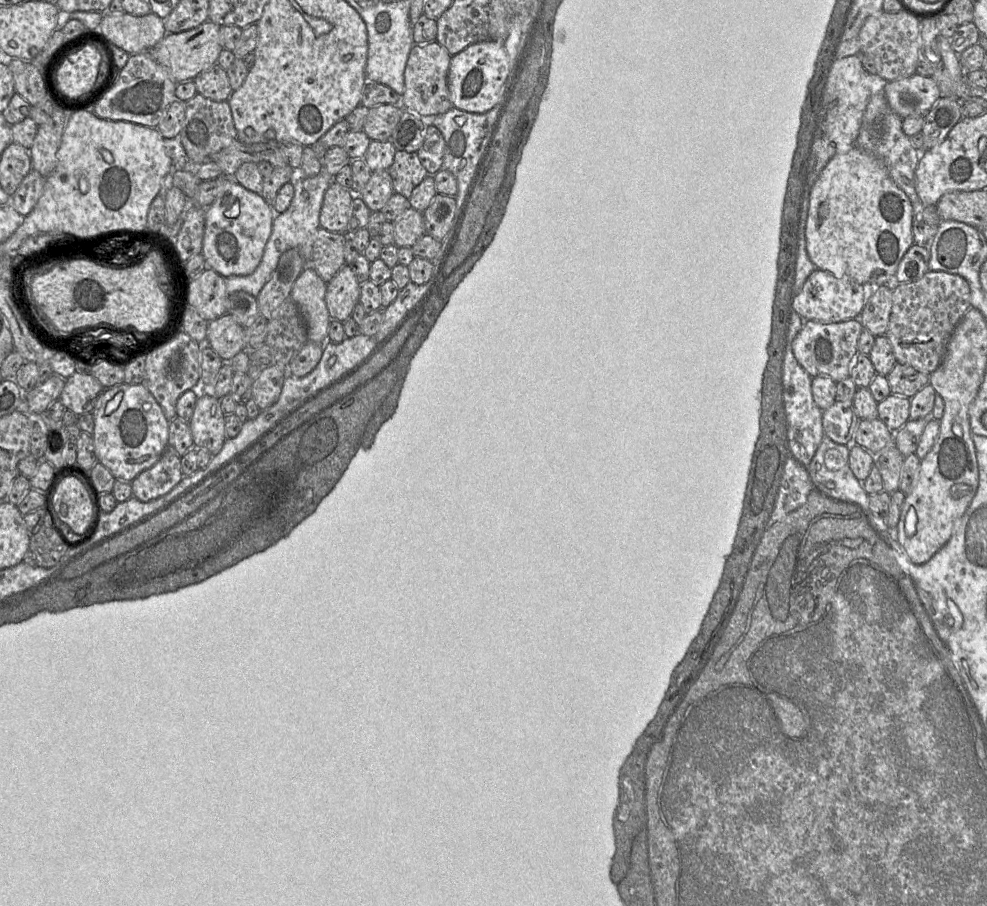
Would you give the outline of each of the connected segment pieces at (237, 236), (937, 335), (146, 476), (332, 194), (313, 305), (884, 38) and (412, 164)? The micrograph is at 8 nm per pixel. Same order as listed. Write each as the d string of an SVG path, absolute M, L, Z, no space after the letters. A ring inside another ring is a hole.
M234 179L228 183L225 191L213 201L205 212L205 230L202 252L207 269L212 269L224 278L229 276L249 275L255 271L261 262L266 243L272 232L275 212L262 195L252 192Z
M927 271L921 278L892 289L892 310L885 336L889 339L898 364L932 374L941 364L949 340L971 307L968 282L958 274Z
M168 446L152 467L131 482L132 496L143 502L155 500L168 494L182 479L181 456Z
M333 182L326 190L319 216L320 227L330 232L345 233L352 217L354 192Z
M304 268L296 279L291 298L299 307L307 328L309 341L324 344L328 341L328 329L331 322L326 302L327 283L314 269Z
M878 12L869 16L860 32L860 54L870 56L876 65L879 81L894 81L915 74L921 58L921 21L904 12Z
M396 151L393 164L387 169L392 178L394 193L408 198L412 191L429 175L417 153Z

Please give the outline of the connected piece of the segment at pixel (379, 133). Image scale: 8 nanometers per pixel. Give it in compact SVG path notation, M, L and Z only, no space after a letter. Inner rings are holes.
M381 104L369 108L362 131L371 141L388 141L403 111L400 104Z

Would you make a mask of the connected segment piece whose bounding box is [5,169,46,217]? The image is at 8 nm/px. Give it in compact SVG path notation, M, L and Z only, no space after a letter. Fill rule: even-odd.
M32 169L24 177L16 192L10 196L5 206L11 206L24 217L29 215L43 192L45 179Z

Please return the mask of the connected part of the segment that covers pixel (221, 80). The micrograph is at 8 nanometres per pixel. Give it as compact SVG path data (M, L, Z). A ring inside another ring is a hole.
M218 64L206 69L193 80L198 94L216 102L228 100L233 92L226 70Z

